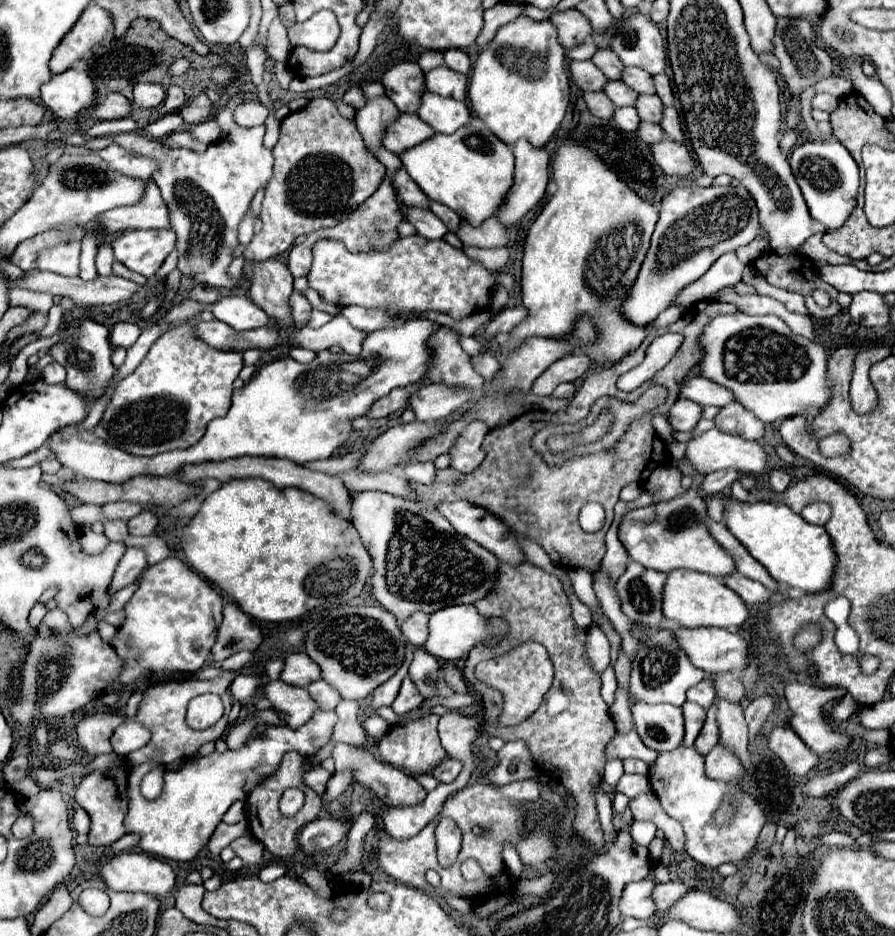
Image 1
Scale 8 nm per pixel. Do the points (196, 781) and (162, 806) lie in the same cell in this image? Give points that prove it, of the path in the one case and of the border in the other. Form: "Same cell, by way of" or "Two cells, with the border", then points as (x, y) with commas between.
Same cell, by way of (179, 795)

